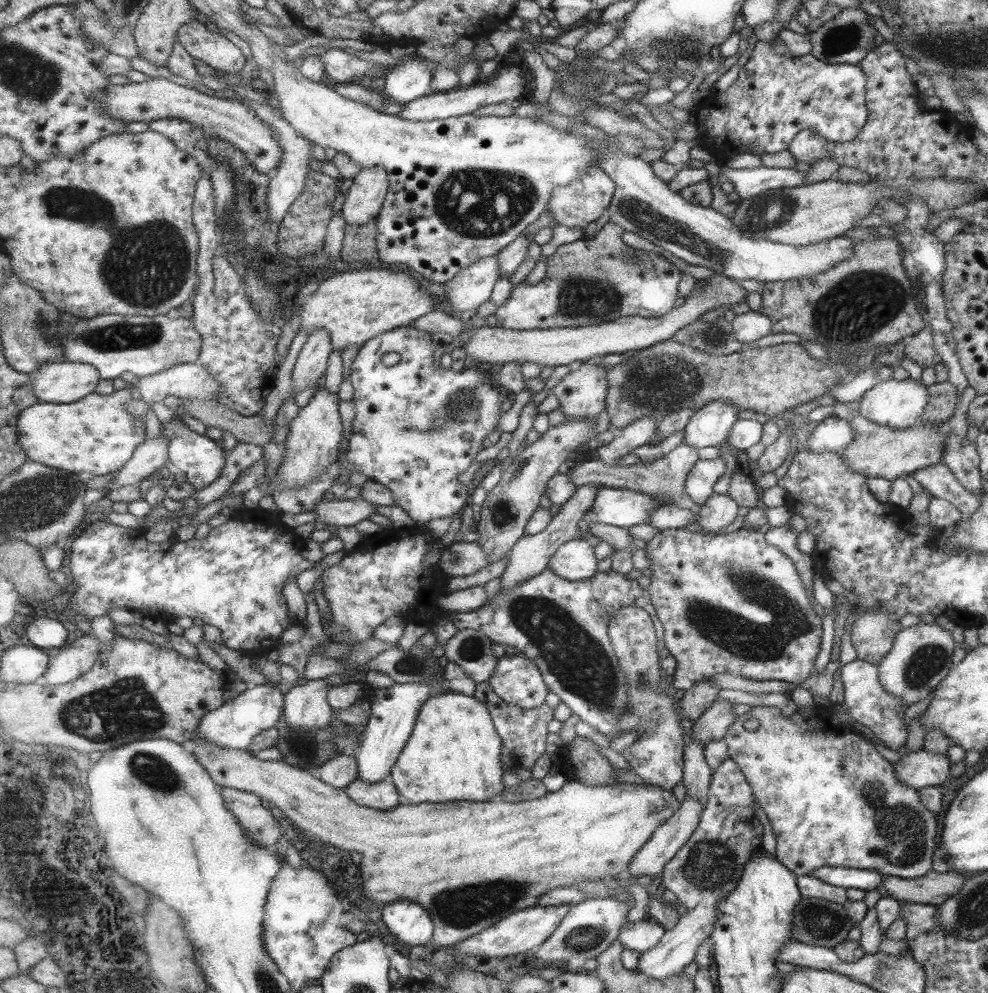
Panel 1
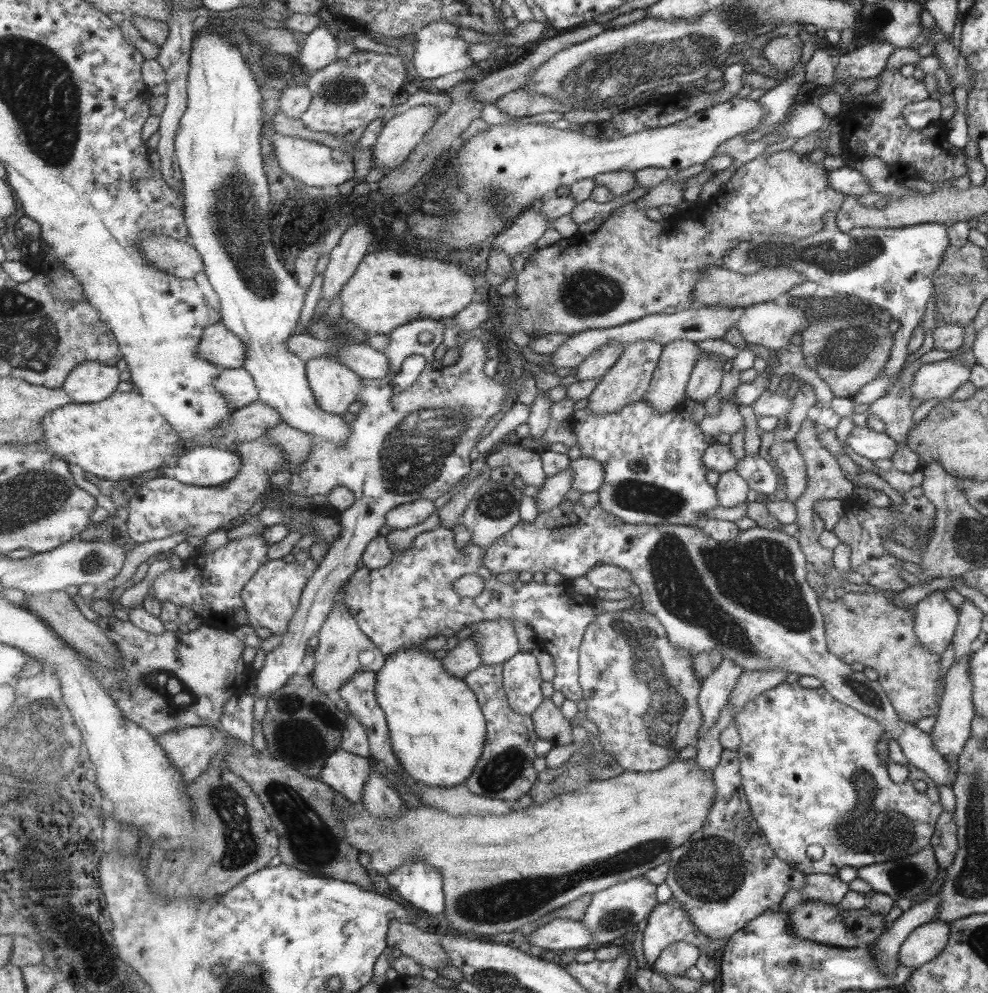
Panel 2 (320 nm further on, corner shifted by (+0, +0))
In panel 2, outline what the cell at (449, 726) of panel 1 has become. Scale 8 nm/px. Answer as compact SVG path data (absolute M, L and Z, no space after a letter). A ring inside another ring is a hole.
M419 645L413 646L413 648L403 648L399 652L395 652L389 659L385 661L385 666L378 670L377 675L377 686L376 695L378 703L381 708L386 712L386 717L388 720L388 725L390 728L393 748L397 758L401 761L401 764L406 768L406 771L421 784L427 784L427 786L433 786L433 788L451 788L457 786L465 785L467 778L473 774L473 769L475 765L479 762L481 756L483 756L483 749L487 740L487 721L479 704L477 695L469 685L461 677L453 676L443 664L443 661L439 658L435 658L432 652L427 652L427 650L421 650Z

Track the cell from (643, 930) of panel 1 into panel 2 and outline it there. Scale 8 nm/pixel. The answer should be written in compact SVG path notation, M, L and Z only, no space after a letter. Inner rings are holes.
M673 897L655 905L648 914L642 936L642 950L648 963L652 963L659 956L660 951L674 942L692 944L699 954L711 958L715 950L726 944L726 939L718 941L705 936Z

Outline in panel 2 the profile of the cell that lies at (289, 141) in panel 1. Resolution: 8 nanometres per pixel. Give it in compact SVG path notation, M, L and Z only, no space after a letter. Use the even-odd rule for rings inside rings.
M367 50L355 51L350 57L338 59L327 68L317 70L310 77L307 86L313 95L313 104L304 113L302 119L311 130L342 136L348 141L357 143L374 121L383 118L387 112L395 108L395 96L404 91L404 86L409 79L401 56L377 54L377 52L368 52Z

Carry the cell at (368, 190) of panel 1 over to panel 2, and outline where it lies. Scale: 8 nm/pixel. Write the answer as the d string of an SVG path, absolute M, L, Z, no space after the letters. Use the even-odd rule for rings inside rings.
M415 106L390 119L374 145L375 167L384 175L401 168L438 121L433 106Z

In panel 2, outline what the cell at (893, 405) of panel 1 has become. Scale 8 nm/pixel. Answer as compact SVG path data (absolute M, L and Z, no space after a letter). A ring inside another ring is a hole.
M951 359L924 364L914 372L911 397L922 403L930 398L948 400L957 388L969 382L969 374L971 366Z

